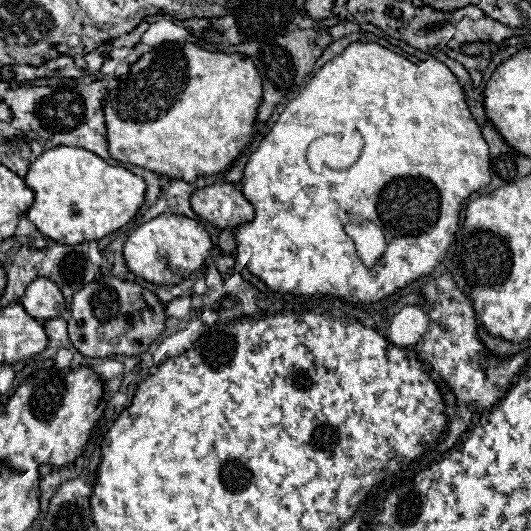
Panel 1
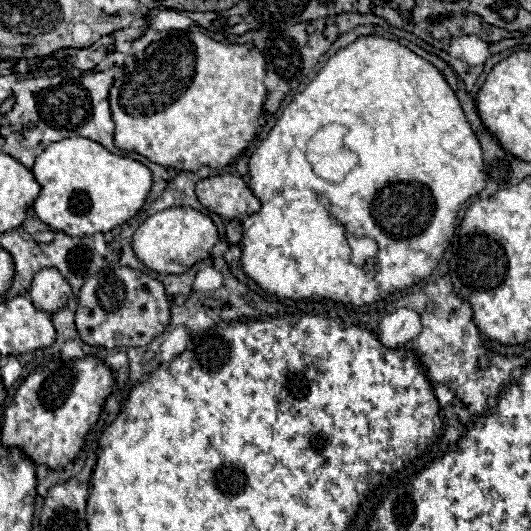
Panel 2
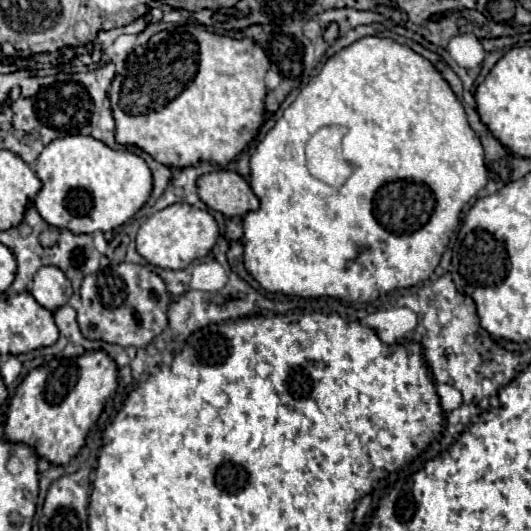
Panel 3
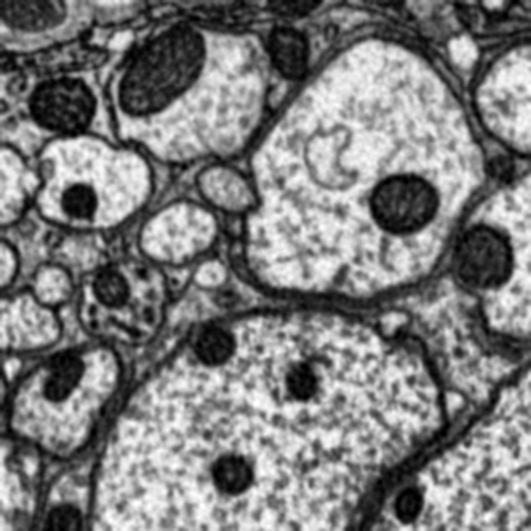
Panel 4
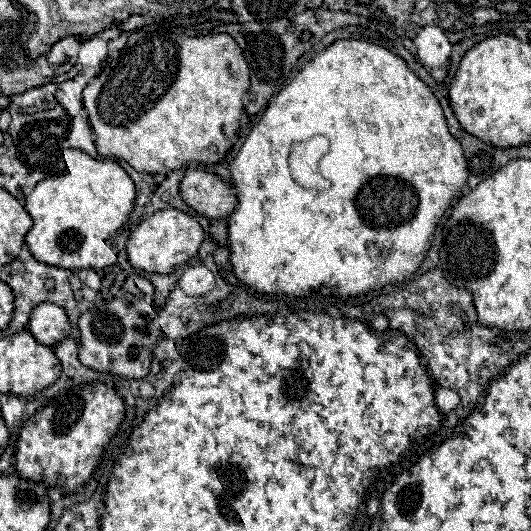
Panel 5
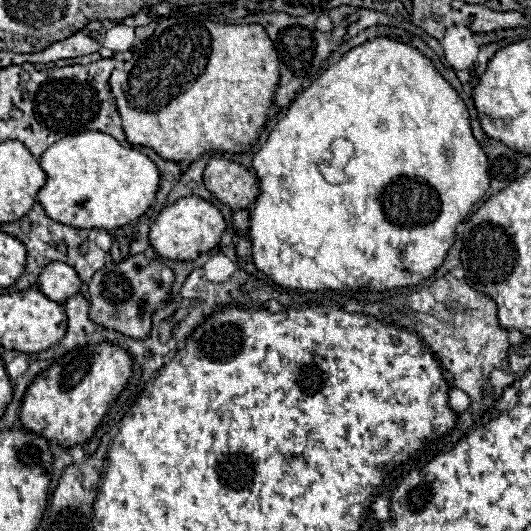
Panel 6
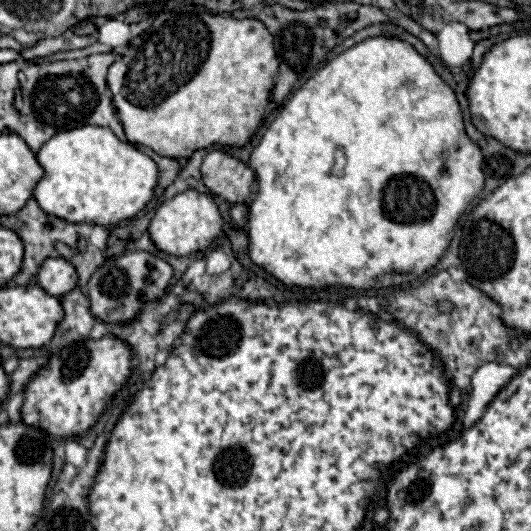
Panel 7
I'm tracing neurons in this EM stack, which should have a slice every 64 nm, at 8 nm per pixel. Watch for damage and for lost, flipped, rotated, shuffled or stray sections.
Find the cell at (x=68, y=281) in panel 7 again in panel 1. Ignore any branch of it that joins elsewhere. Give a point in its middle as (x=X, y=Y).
(x=43, y=301)

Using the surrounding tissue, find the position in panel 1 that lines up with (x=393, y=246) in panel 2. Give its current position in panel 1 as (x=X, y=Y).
(x=399, y=240)

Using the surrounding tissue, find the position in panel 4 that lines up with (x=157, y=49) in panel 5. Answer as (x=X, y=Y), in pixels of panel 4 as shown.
(x=183, y=37)

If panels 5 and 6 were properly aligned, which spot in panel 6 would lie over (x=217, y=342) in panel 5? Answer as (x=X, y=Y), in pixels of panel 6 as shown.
(x=232, y=335)

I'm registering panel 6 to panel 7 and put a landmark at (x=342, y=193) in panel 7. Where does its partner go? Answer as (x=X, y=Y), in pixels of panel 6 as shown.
(x=346, y=195)

